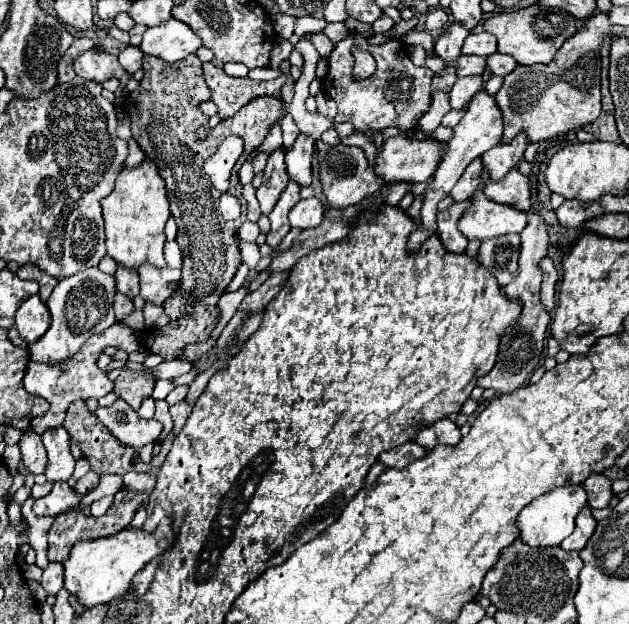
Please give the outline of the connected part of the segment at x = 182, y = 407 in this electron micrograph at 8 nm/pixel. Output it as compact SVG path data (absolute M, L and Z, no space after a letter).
M185 401L173 407L173 433L175 433L175 435L179 435L179 431L183 429L189 413L191 413L191 405L187 405Z

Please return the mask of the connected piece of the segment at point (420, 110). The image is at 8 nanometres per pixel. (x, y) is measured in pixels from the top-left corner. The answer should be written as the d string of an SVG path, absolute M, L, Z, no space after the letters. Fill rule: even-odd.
M349 35L339 41L329 57L329 71L323 79L327 95L337 103L335 123L351 123L357 131L379 131L385 127L399 127L401 131L411 131L417 121L431 107L431 81L433 71L427 67L417 67L411 63L407 49L401 41L391 39L383 45L369 45L363 35ZM351 45L371 51L377 61L377 71L369 79L353 77L353 55Z

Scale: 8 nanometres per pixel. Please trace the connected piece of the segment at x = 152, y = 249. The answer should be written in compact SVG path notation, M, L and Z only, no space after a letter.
M145 159L135 169L123 169L115 181L115 189L103 201L107 255L111 255L117 265L137 271L143 263L155 267L165 265L163 245L165 245L165 223L171 217L165 181L159 177L155 163Z

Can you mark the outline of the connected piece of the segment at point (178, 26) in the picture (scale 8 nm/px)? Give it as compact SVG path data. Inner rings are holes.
M171 19L163 25L149 27L143 35L141 47L147 55L155 55L173 63L195 53L201 47L201 39L193 33L191 27Z

